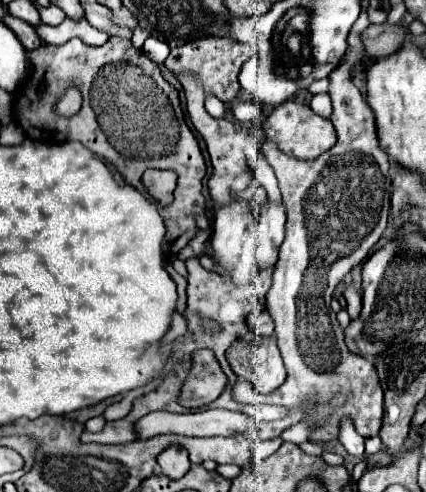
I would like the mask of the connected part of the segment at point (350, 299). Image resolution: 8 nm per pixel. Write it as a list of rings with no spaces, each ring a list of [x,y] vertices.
[[[347,285],[345,291],[343,291],[343,297],[347,301],[347,313],[349,313],[351,321],[357,319],[359,311],[361,311],[361,293],[353,285]]]

